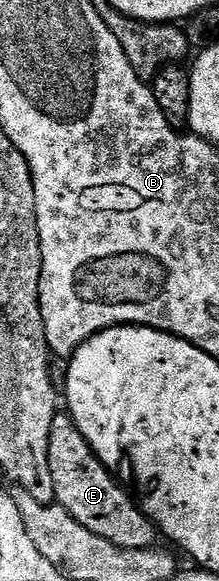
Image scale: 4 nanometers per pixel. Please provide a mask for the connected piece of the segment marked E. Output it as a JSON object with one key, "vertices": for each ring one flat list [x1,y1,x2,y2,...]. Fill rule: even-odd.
{"vertices":[[59,412,52,420,52,428,48,432,48,468,52,472,52,488,54,489,54,502,64,507,77,522,84,524,88,532,96,536,104,536,112,544,127,550,128,548,151,549,155,545,156,527,147,514,142,511,141,505,132,497,131,491,125,490,123,483,107,470,106,465,94,455,88,440,76,428,69,413]]}

